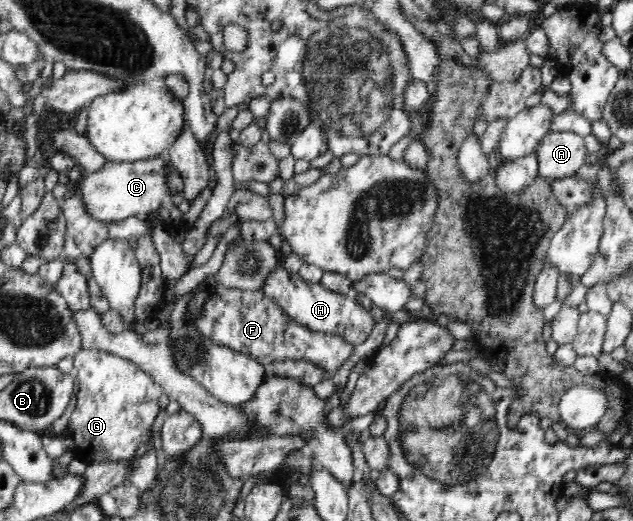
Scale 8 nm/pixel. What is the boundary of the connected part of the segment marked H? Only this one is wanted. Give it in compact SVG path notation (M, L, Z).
M282 265L266 276L261 292L277 303L296 323L310 331L334 334L345 338L352 345L364 343L374 327L370 310L366 310L353 294L340 294L326 289L321 283L303 280L297 273L289 273Z

